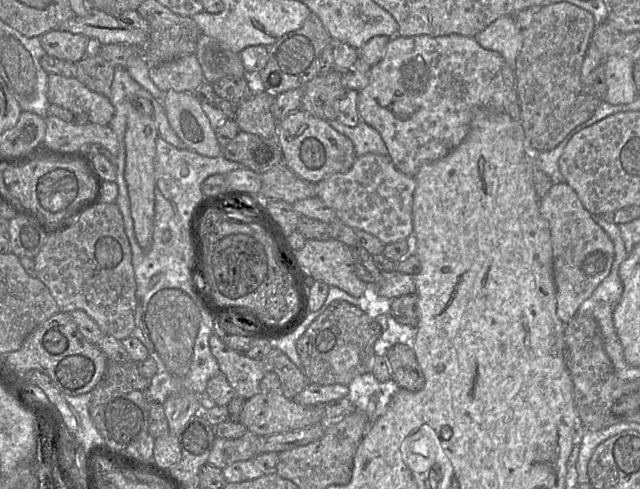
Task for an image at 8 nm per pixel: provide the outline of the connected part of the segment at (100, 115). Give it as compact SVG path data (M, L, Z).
M48 74L47 99L71 111L78 124L107 126L114 116L114 106L108 97L89 90L76 78Z

